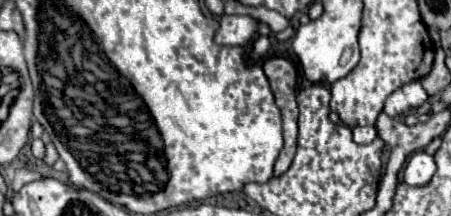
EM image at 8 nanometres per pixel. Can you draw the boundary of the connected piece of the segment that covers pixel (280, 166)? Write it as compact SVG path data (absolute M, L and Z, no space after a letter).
M268 58L262 62L262 70L268 76L276 106L280 108L282 120L284 120L284 148L274 166L274 176L280 176L290 168L292 158L296 154L296 134L298 134L298 122L296 122L298 104L296 104L296 92L294 92L296 70L292 62L288 62L286 58Z

